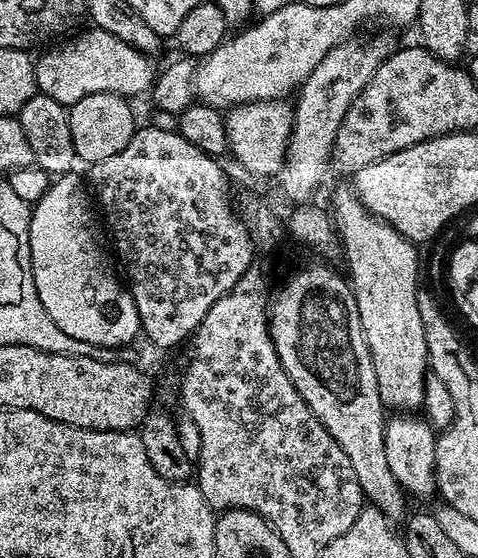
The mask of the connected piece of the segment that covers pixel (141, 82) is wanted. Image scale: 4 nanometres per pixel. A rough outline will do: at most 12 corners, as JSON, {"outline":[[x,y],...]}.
{"outline":[[96,27],[36,58],[38,90],[66,107],[132,97],[150,56]]}

